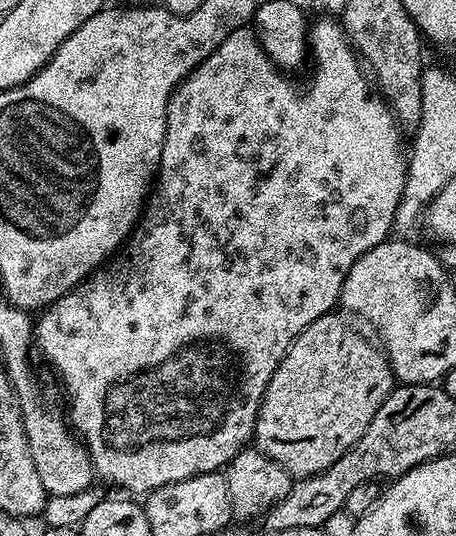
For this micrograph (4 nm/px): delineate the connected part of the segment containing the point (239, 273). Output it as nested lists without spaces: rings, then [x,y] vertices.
[[[319,18],[319,21],[312,23],[309,28],[309,56],[313,61],[315,59],[315,69],[311,72],[311,81],[304,88],[295,89],[295,84],[290,80],[286,71],[280,70],[276,64],[265,54],[263,47],[259,45],[259,39],[255,37],[254,31],[250,27],[244,26],[233,30],[209,58],[205,58],[196,68],[184,78],[174,94],[171,95],[171,101],[167,107],[167,129],[165,130],[165,142],[161,150],[161,162],[159,163],[158,173],[153,181],[153,187],[145,201],[143,214],[139,218],[138,224],[132,230],[131,235],[127,237],[122,249],[115,253],[106,264],[95,269],[83,283],[78,284],[73,290],[69,290],[57,302],[47,305],[42,309],[43,316],[33,328],[33,344],[36,349],[43,351],[43,356],[49,363],[55,367],[55,372],[59,375],[59,380],[63,383],[63,388],[67,391],[67,400],[71,403],[71,412],[69,411],[69,420],[73,425],[74,431],[78,433],[84,444],[87,445],[87,453],[91,456],[91,463],[95,466],[95,475],[100,481],[108,480],[111,484],[116,484],[119,488],[124,488],[124,493],[135,494],[131,492],[140,492],[146,494],[165,486],[169,482],[181,482],[185,478],[193,478],[197,474],[206,472],[217,472],[226,469],[227,464],[242,448],[254,437],[255,423],[259,407],[263,401],[265,390],[269,386],[269,378],[277,370],[279,363],[285,358],[292,342],[317,318],[328,315],[332,311],[331,307],[339,304],[339,295],[341,286],[357,258],[373,246],[377,246],[382,240],[388,239],[392,235],[397,206],[401,202],[401,194],[405,190],[405,178],[407,177],[407,156],[405,155],[405,140],[399,137],[401,125],[391,110],[391,105],[383,99],[382,95],[373,87],[364,65],[361,63],[356,51],[351,46],[346,32],[343,31],[342,23],[335,18]]]

